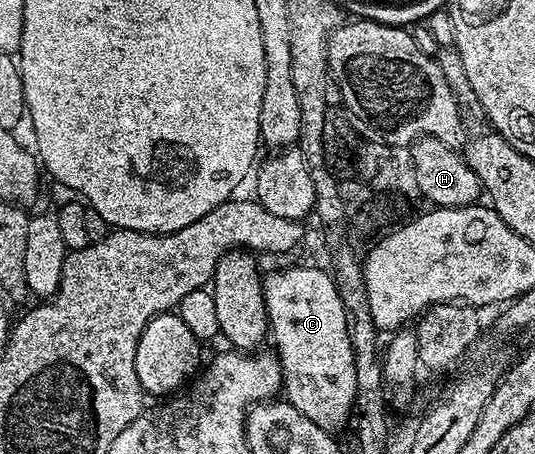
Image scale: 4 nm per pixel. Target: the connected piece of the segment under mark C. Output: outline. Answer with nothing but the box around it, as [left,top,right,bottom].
[263,265,356,431]

